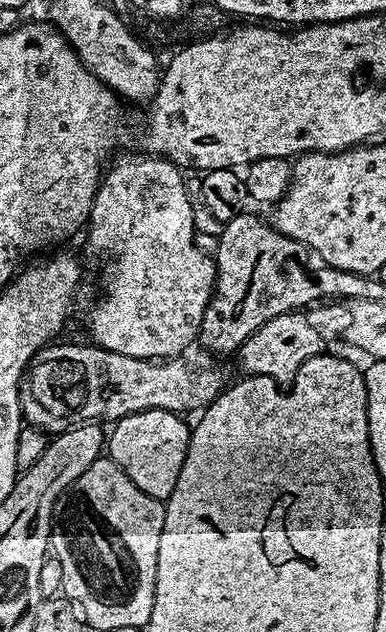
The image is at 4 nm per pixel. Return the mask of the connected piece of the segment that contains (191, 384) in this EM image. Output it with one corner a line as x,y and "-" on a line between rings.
61,341
53,342
47,347
43,347
31,363
28,364
27,371
24,372
24,379
20,382
20,414
25,424
35,427
37,430
45,433
59,433
69,431
72,427
77,427
79,423
90,423
93,421
115,421
126,417
130,413
138,413
146,409
162,409
164,411
174,411
177,413
185,413
184,411
196,411
195,413
203,412
205,407
220,396
221,391
226,386
224,375
216,367
195,367
192,363
187,363
184,357
173,357
170,359
139,359
138,357
126,357
122,353
114,353
107,351
95,345
87,345
88,347
79,347
76,343
60,343

